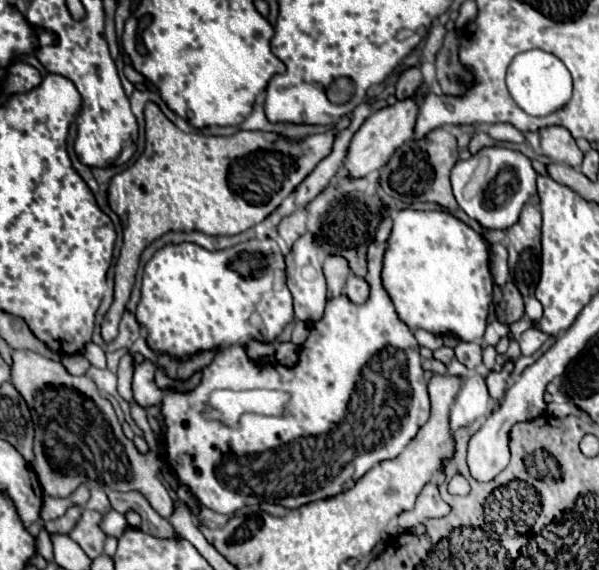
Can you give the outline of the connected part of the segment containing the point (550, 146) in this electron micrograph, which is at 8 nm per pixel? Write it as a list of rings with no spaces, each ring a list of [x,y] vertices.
[[[549,126],[539,132],[527,132],[525,138],[537,154],[543,154],[553,162],[579,166],[583,160],[583,152],[575,144],[569,130],[563,126]]]

